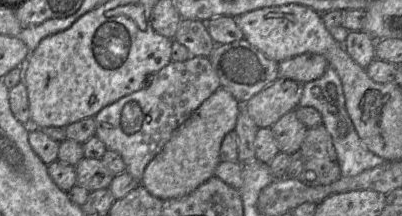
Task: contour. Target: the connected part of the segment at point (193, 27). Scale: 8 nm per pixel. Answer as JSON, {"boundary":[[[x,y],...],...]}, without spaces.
{"boundary":[[[182,18],[173,40],[185,46],[191,56],[208,57],[216,46],[208,33],[206,22]]]}

